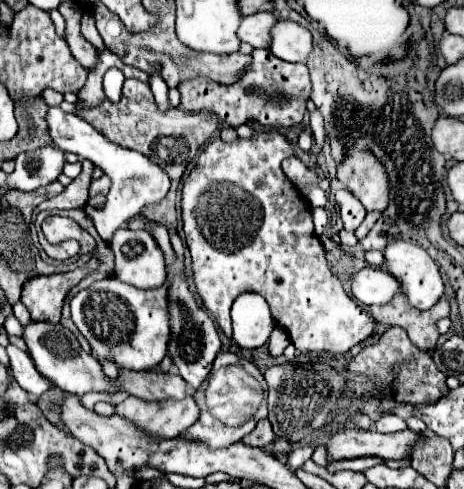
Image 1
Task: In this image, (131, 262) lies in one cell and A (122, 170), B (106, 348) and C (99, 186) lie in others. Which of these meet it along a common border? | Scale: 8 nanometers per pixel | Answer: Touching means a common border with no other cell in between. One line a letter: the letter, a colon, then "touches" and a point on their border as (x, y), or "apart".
A: touches (114, 232)
B: touches (139, 287)
C: apart

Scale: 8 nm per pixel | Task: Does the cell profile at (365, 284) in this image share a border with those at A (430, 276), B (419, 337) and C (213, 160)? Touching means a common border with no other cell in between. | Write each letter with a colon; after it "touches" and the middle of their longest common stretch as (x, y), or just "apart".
A: touches (394, 276)
B: touches (384, 304)
C: touches (357, 301)

